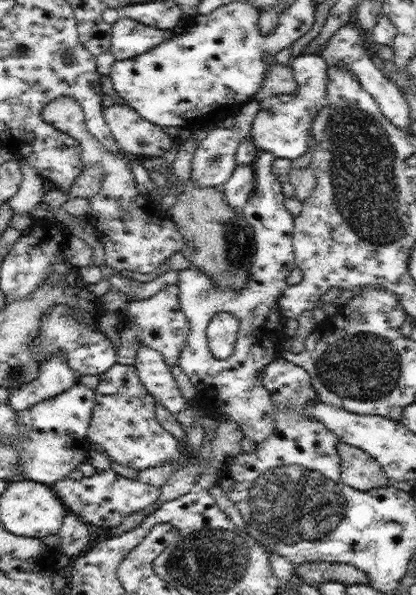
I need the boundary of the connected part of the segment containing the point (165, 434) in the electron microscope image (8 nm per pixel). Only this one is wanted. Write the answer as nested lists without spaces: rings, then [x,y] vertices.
[[[116,363],[106,372],[99,374],[99,378],[99,384],[93,390],[95,403],[87,430],[87,438],[92,443],[102,446],[116,464],[138,471],[182,458],[185,442],[179,441],[156,419],[157,402],[140,382],[134,365]]]

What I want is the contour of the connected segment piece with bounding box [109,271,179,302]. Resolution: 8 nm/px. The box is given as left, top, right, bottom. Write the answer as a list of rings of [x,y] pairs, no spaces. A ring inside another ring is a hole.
[[[171,271],[163,273],[154,281],[146,280],[146,282],[143,283],[135,279],[128,279],[127,277],[116,274],[109,278],[109,282],[113,289],[126,293],[129,297],[128,301],[130,302],[132,300],[141,300],[152,297],[166,286],[177,284],[178,278],[179,272]]]

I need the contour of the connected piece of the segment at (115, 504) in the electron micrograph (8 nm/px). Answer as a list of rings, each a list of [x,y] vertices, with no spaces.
[[[110,468],[97,471],[96,474],[83,477],[80,480],[74,480],[67,476],[53,483],[52,490],[55,491],[70,513],[79,516],[86,523],[108,528],[120,526],[126,516],[150,506],[161,493],[157,486],[142,482],[139,478],[129,479],[122,477]]]

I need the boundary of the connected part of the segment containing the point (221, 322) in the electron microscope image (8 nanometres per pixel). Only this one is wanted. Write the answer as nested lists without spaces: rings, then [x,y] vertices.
[[[228,312],[216,313],[207,326],[207,341],[209,351],[216,359],[226,359],[232,356],[239,322]]]

